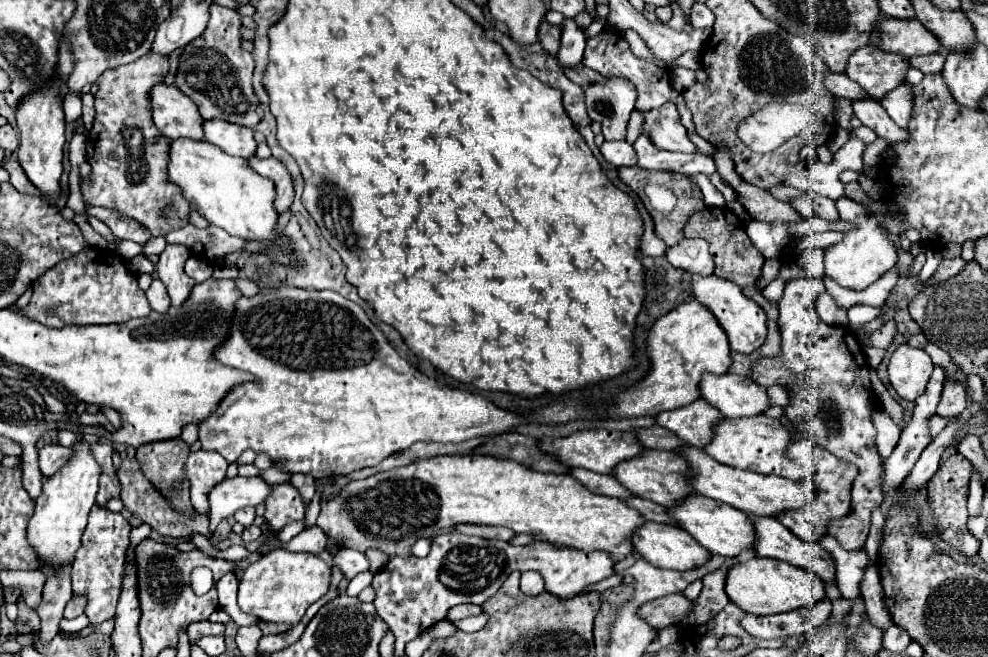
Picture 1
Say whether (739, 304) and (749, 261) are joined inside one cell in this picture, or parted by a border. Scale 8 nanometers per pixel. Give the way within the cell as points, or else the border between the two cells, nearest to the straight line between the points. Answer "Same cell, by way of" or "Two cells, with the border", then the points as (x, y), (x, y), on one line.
Two cells, with the border (713, 274), (736, 283), (746, 297), (755, 301), (766, 314)

